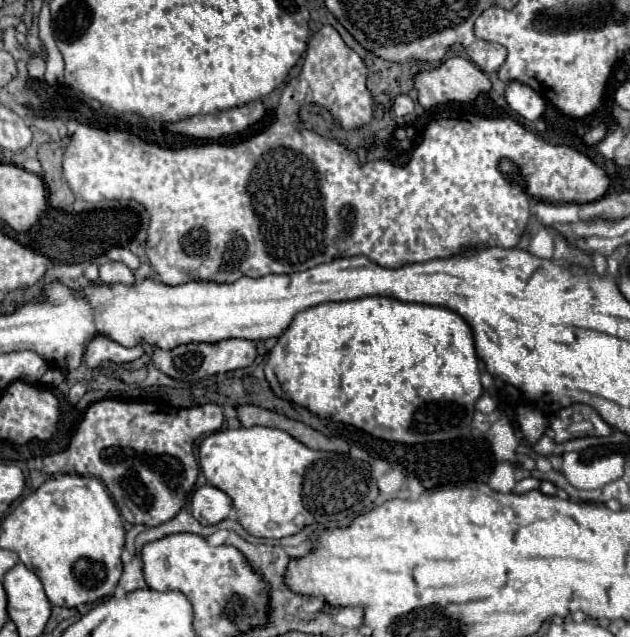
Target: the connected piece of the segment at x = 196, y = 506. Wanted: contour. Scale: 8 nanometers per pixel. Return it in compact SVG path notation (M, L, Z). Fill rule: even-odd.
M205 484L191 496L191 512L203 526L219 524L231 514L231 498L223 490Z

